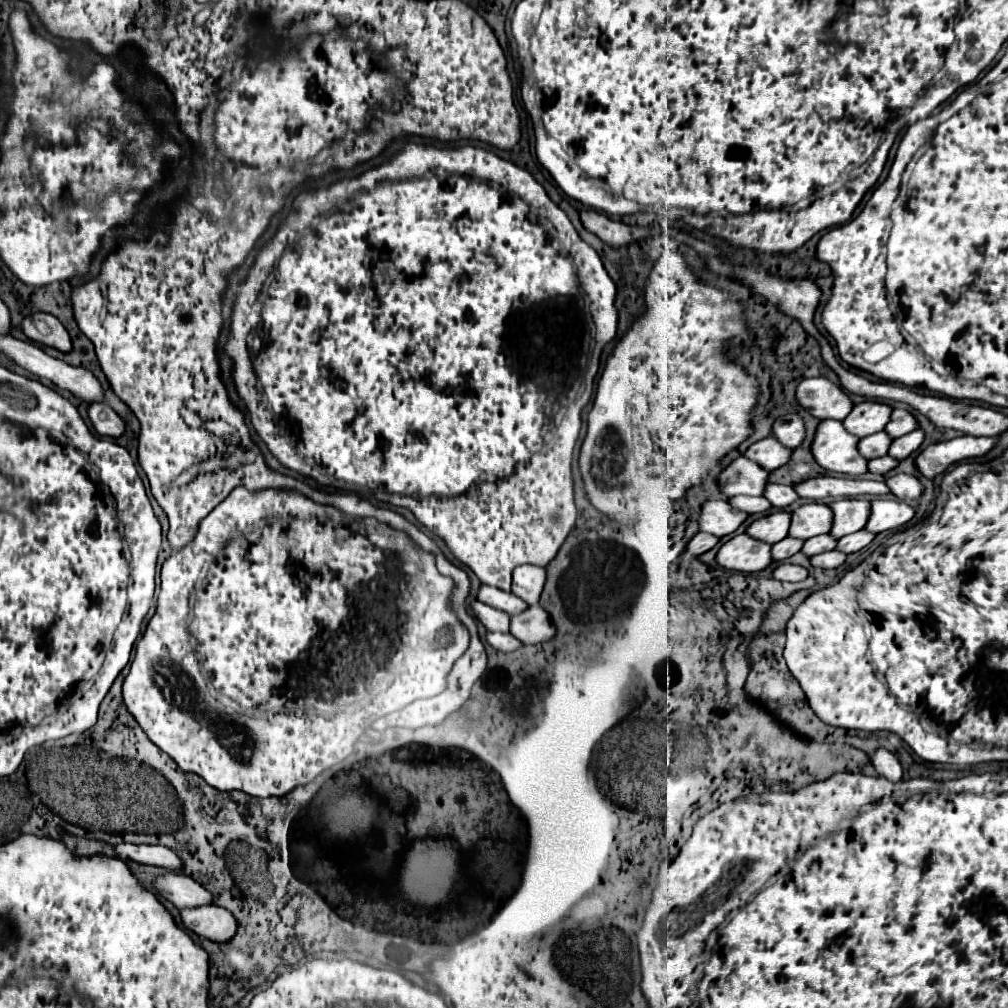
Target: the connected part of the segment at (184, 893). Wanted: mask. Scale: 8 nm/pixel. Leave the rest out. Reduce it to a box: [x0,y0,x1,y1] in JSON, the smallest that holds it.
[155,871,213,909]

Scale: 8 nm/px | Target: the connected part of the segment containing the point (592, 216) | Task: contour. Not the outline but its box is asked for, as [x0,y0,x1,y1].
[579,211,633,247]

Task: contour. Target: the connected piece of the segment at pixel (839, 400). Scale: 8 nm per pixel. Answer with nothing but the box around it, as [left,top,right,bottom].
[797,377,853,421]

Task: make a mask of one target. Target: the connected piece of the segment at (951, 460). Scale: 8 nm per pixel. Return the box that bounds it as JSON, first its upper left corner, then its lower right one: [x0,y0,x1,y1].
[917,435,999,479]

